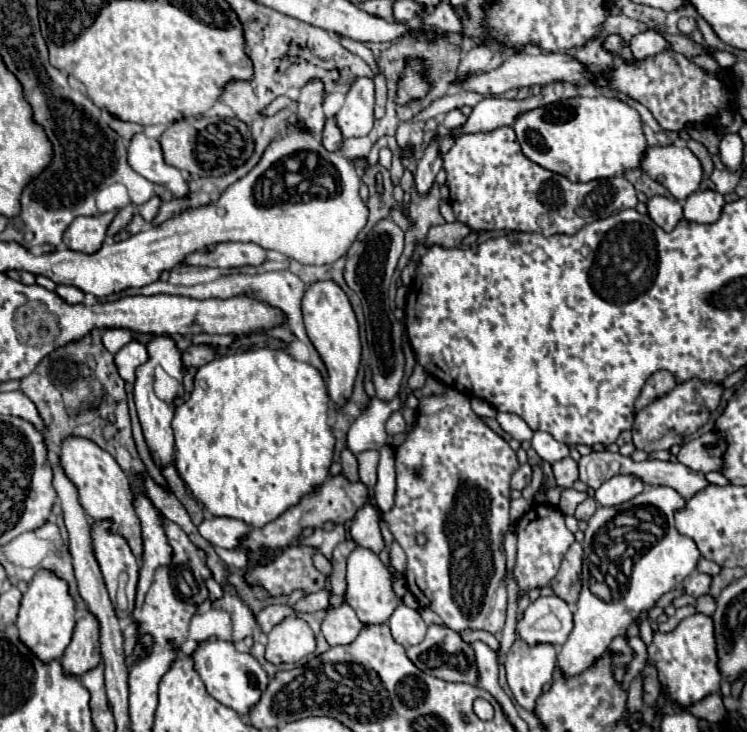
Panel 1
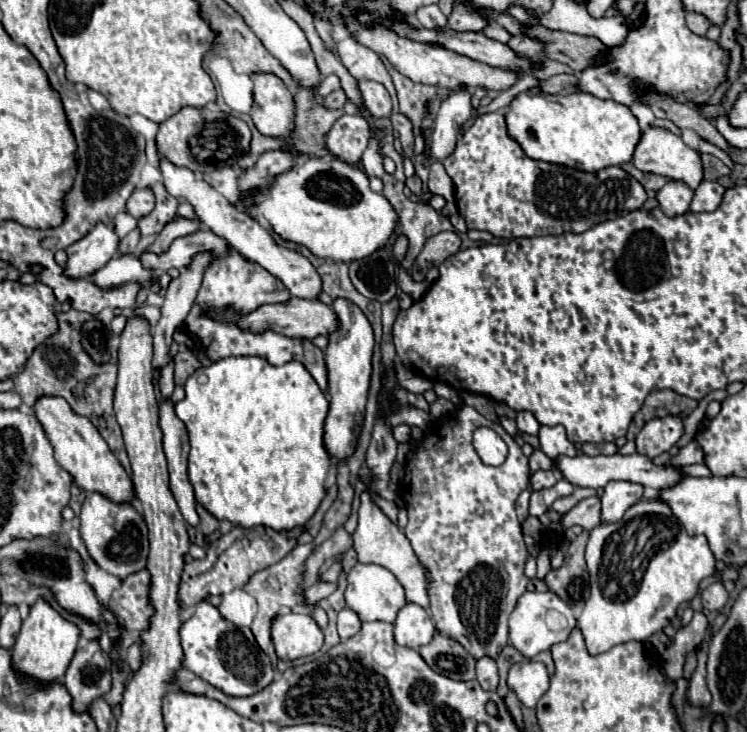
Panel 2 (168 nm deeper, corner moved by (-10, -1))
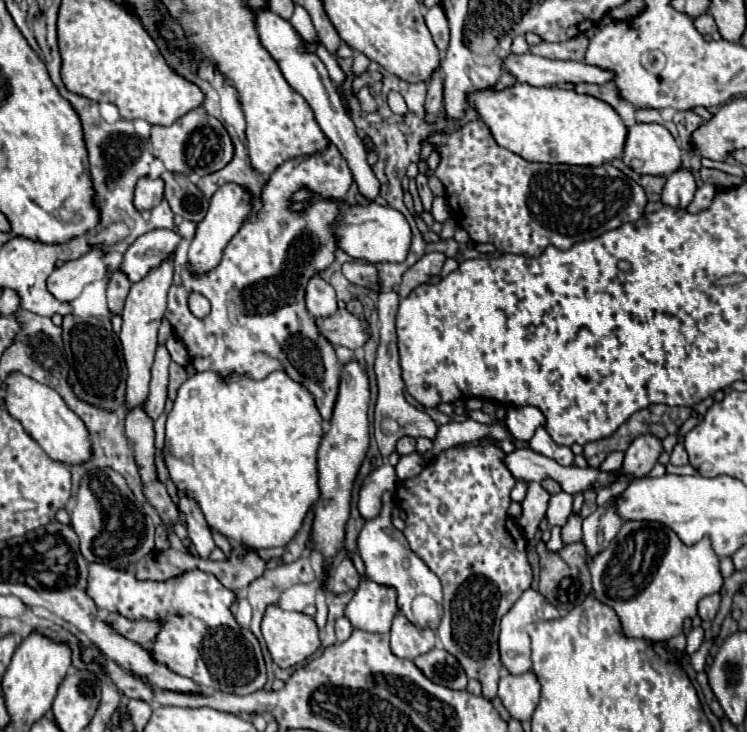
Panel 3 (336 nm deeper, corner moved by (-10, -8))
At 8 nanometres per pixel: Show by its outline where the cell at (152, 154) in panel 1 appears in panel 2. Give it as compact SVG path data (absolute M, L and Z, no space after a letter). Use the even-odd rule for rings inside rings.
M159 155L159 171L163 175L163 185L169 191L169 195L177 197L177 199L185 199L187 203L193 205L195 215L199 215L199 219L217 235L225 237L229 245L233 245L233 249L237 249L239 253L243 253L245 257L249 257L251 261L259 263L261 267L265 267L271 275L275 275L277 279L283 281L283 285L291 291L291 295L301 297L301 299L317 299L317 295L321 293L321 279L315 271L315 267L309 263L309 259L305 259L301 253L297 251L289 251L281 245L275 243L275 239L271 237L271 233L267 229L263 229L255 219L251 219L247 213L235 209L223 195L219 195L209 183L195 179L193 171L187 171L187 167L175 167L167 157Z

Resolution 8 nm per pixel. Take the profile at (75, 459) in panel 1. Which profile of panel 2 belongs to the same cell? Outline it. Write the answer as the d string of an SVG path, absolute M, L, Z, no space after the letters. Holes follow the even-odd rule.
M41 397L35 403L35 415L55 449L57 463L73 477L73 483L79 489L87 493L99 491L101 495L107 495L107 499L115 499L115 503L131 503L135 499L131 477L115 459L115 455L107 447L107 441L99 435L99 431L87 417L75 415L69 403L61 397Z

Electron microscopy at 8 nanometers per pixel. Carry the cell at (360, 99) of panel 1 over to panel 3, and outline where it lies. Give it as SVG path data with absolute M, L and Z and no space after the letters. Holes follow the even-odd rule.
M319 152L287 160L269 176L267 184L261 190L261 210L253 216L253 222L245 222L241 230L231 238L231 242L223 250L221 262L207 274L195 274L191 272L187 262L183 264L181 268L183 284L171 286L165 318L173 324L177 338L187 346L191 364L195 366L197 372L211 370L219 374L223 380L227 380L231 374L261 380L275 370L285 370L289 376L299 374L291 378L303 384L313 394L315 406L323 416L323 420L325 422L331 420L341 382L341 364L337 360L335 346L327 342L315 318L307 312L305 286L313 276L319 276L335 260L337 242L333 228L341 220L339 202L347 196L351 184L353 184L351 170L337 152L331 154ZM299 190L307 190L311 198L303 210L293 210L291 196ZM191 290L201 292L211 302L209 316L197 318L191 314L191 310L187 308L187 294Z

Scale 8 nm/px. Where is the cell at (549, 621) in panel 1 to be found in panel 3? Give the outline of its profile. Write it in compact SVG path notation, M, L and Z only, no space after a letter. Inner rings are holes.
M525 590L523 596L511 606L511 610L501 618L501 630L499 630L499 654L501 664L509 674L523 674L531 668L531 648L529 648L529 634L525 628L535 620L555 620L559 618L559 612L555 606L551 606L537 590Z

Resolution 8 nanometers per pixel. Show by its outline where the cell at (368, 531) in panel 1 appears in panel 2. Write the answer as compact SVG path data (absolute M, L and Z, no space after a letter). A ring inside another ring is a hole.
M365 489L361 493L361 503L359 503L359 511L357 511L357 517L359 517L359 525L357 525L357 531L353 533L353 547L359 555L359 561L361 563L377 563L385 569L389 569L397 579L399 583L405 587L405 595L407 595L407 601L409 603L415 603L415 605L421 605L423 609L429 609L429 597L427 597L427 579L425 579L425 569L423 565L417 561L413 549L411 549L411 543L409 539L405 537L403 531L397 529L397 525L393 525L389 521L389 517L377 507L377 503L373 501L373 497L369 495L369 491Z

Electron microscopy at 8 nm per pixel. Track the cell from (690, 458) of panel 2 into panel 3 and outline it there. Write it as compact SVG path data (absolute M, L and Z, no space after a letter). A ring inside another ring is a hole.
M679 440L679 442L675 444L673 452L671 452L671 464L679 466L679 464L687 464L687 462L689 462L689 460L687 460L687 450L683 448L683 440Z

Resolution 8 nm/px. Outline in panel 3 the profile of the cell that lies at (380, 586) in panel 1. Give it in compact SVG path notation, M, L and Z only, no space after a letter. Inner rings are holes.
M361 578L361 584L347 604L345 618L351 626L363 632L385 634L391 628L393 616L399 612L397 594L391 588L385 588L369 578Z

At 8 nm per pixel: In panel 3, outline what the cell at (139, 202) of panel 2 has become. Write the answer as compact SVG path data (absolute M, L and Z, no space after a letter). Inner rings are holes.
M143 176L135 188L135 208L151 210L163 200L163 180Z

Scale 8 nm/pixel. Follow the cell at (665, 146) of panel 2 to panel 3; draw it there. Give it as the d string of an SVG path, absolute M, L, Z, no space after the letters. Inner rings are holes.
M637 122L627 128L621 160L637 174L667 176L681 168L681 150L665 126Z

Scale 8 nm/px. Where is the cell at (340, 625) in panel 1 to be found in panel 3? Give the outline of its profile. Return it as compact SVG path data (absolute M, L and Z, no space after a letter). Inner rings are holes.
M339 618L339 620L337 620L337 624L335 624L335 634L337 634L337 640L339 640L339 642L347 640L347 638L351 636L351 632L353 632L351 622L349 622L347 618Z

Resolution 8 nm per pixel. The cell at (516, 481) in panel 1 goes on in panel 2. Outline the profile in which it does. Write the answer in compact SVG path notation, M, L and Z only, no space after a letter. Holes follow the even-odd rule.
M535 471L529 479L529 487L531 491L541 491L541 489L549 489L557 483L557 475L553 471Z

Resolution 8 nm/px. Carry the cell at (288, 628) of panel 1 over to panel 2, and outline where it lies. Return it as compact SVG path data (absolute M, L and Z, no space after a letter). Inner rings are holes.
M287 613L273 619L271 637L281 661L313 655L323 645L323 633L307 613Z

